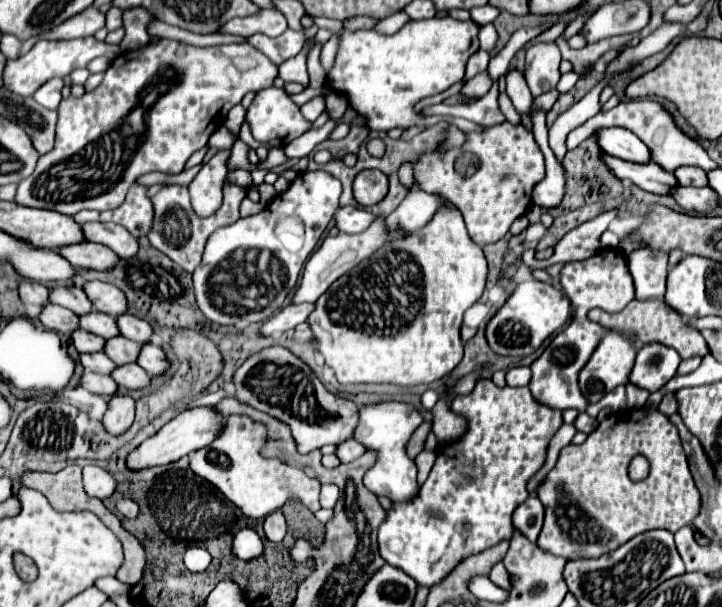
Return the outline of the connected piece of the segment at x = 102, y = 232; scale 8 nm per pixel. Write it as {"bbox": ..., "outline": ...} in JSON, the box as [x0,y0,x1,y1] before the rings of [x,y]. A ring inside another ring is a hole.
{"bbox":[83,223,139,257],"outline":[[[83,223],[83,239],[91,243],[99,243],[115,251],[119,257],[133,257],[139,249],[137,239],[127,233],[121,225],[115,223]]]}

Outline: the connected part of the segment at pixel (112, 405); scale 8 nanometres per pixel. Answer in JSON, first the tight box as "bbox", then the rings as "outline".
{"bbox":[103,395,135,435],"outline":[[[115,395],[109,401],[109,407],[105,411],[103,417],[103,425],[109,433],[119,435],[123,431],[127,431],[133,423],[133,415],[135,415],[135,401],[129,395]]]}

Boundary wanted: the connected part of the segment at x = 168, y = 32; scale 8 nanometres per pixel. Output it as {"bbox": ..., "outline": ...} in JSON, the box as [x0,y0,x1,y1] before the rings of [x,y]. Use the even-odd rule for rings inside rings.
{"bbox":[149,21,245,47],"outline":[[[151,21],[149,29],[149,37],[167,37],[167,39],[175,39],[181,43],[189,43],[189,45],[199,45],[199,47],[209,47],[209,45],[219,45],[219,43],[243,43],[245,37],[239,35],[227,35],[227,33],[211,33],[211,35],[197,35],[191,31],[183,31],[179,27],[167,25],[163,21]]]}

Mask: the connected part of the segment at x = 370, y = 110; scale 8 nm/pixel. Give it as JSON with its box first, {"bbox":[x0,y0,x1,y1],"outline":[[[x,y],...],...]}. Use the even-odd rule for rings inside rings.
{"bbox":[327,17,479,131],"outline":[[[451,17],[407,21],[393,35],[381,35],[373,29],[341,29],[337,33],[339,49],[327,79],[333,91],[343,91],[347,95],[349,107],[365,119],[365,125],[371,131],[432,126],[442,121],[441,116],[418,116],[415,105],[463,79],[467,59],[479,49],[477,33],[479,25],[475,21],[455,21]]]}

